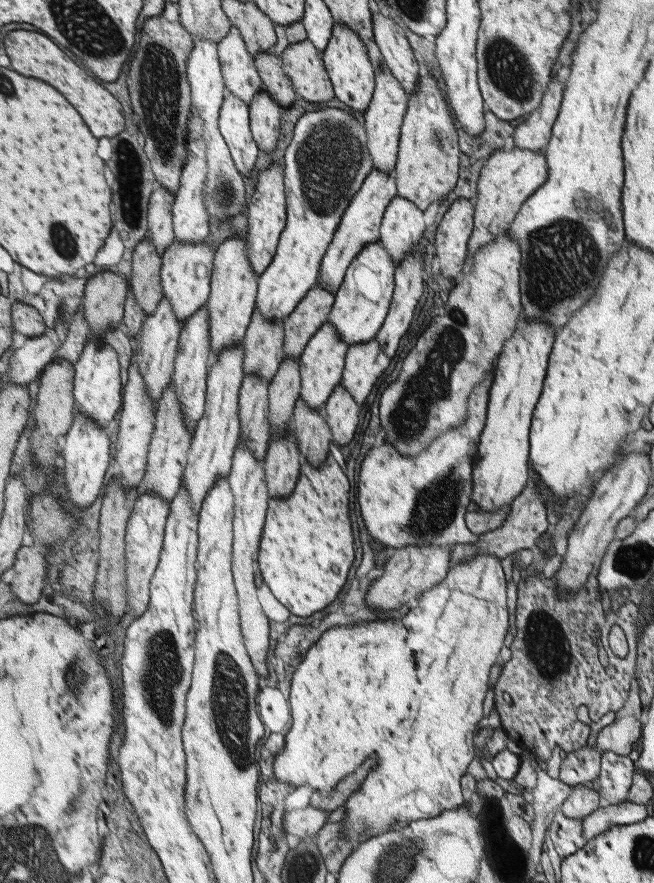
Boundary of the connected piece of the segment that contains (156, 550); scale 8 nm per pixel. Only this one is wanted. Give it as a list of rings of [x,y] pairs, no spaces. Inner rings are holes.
[[[146,494],[136,502],[136,509],[130,517],[126,538],[128,542],[126,578],[129,584],[129,603],[134,606],[136,615],[142,617],[152,602],[152,581],[160,566],[161,557],[166,546],[168,521],[171,519],[172,501],[162,498],[160,494]]]

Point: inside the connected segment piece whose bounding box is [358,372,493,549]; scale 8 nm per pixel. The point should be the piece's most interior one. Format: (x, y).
(406, 501)

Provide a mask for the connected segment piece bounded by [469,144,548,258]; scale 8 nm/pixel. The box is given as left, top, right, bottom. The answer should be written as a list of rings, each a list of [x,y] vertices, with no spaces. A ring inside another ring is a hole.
[[[509,144],[508,148],[496,149],[488,156],[488,163],[482,168],[478,179],[475,228],[471,234],[469,249],[471,258],[474,258],[484,245],[493,242],[495,237],[509,232],[522,203],[547,181],[547,177],[547,157],[544,150],[526,150]]]

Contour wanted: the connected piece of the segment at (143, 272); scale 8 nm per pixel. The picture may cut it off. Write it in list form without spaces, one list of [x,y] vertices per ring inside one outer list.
[[[150,238],[136,249],[130,284],[138,304],[148,315],[154,314],[166,299],[163,286],[164,254]]]

